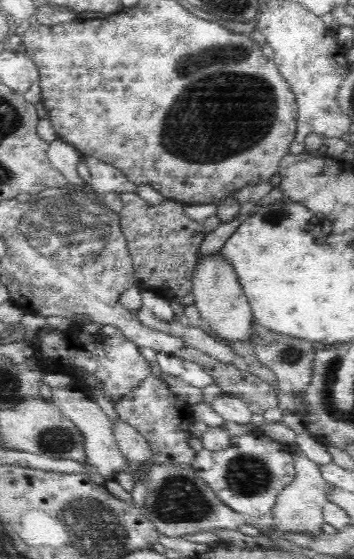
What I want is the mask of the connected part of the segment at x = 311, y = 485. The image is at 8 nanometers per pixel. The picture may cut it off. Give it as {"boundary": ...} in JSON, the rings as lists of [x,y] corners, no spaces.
{"boundary":[[[291,444],[292,451],[296,452],[294,468],[296,469],[296,479],[290,483],[283,491],[280,491],[278,500],[272,509],[272,515],[264,515],[258,519],[261,525],[269,529],[278,529],[285,533],[305,533],[313,537],[322,537],[322,525],[326,523],[324,515],[324,505],[327,503],[326,495],[336,489],[332,484],[328,484],[322,473],[320,466],[308,459],[300,450],[297,444]]]}

